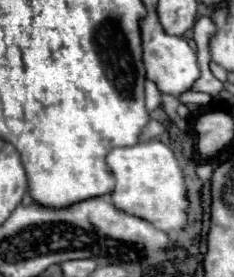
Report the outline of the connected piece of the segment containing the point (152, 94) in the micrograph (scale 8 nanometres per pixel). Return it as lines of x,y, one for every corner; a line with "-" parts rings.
146,81
146,107
148,111
158,109
162,103
162,93
158,91
158,87
152,81

